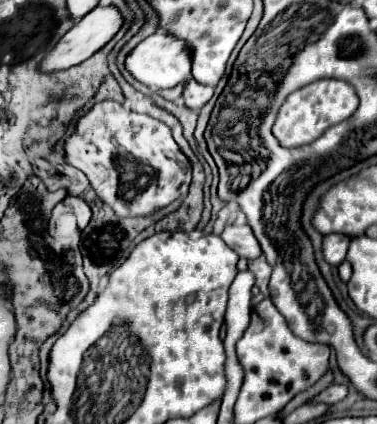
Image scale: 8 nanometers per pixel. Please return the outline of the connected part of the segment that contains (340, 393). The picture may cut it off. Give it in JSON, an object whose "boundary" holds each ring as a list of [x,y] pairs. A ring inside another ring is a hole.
{"boundary":[[[331,384],[327,390],[323,390],[319,396],[315,396],[311,402],[325,402],[325,404],[337,404],[347,396],[345,384]]]}

